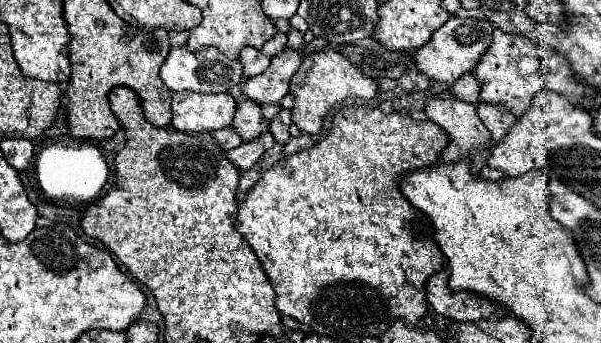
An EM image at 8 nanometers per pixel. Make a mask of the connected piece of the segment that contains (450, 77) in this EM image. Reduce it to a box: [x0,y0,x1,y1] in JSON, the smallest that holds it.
[412,16,494,84]

